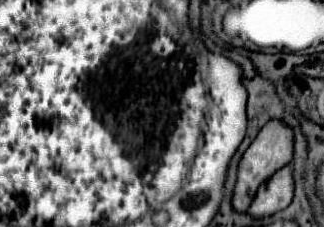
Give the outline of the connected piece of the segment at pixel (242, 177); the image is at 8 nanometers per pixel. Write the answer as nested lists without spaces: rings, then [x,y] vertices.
[[[278,119],[268,121],[242,157],[242,163],[240,163],[240,169],[238,169],[238,181],[236,181],[234,197],[232,197],[234,209],[246,211],[250,207],[260,183],[266,181],[278,169],[282,169],[286,163],[290,163],[292,153],[294,153],[294,131],[292,131],[292,127],[284,121],[278,121]]]

